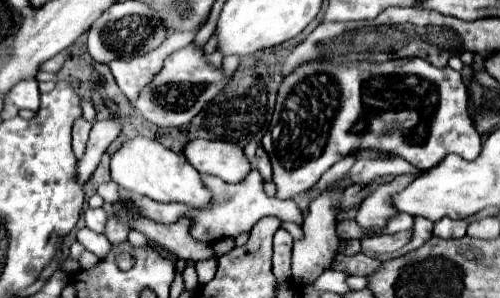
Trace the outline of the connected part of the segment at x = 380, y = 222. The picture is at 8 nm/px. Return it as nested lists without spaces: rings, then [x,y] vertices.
[[[397,176],[393,182],[383,184],[373,194],[369,194],[357,212],[357,224],[361,228],[385,228],[387,222],[399,214],[391,198],[399,194],[399,190],[405,190],[411,180],[413,176]]]

